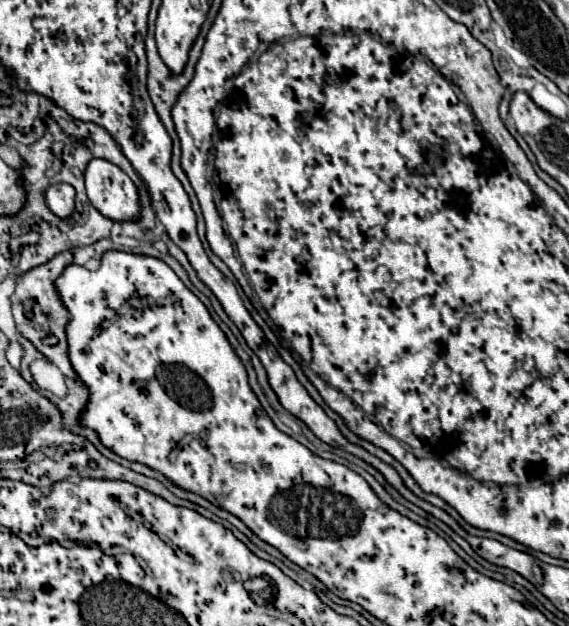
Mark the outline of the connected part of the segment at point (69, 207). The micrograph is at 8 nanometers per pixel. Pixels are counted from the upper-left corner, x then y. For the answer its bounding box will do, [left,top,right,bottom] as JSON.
[45,184,74,218]

